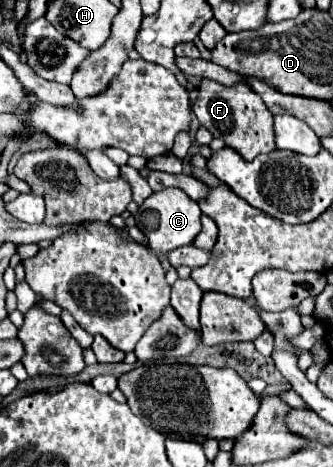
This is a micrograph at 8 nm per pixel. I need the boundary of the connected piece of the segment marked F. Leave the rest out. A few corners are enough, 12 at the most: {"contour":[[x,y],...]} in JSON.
{"contour":[[203,79],[193,113],[243,159],[275,149],[247,83]]}

